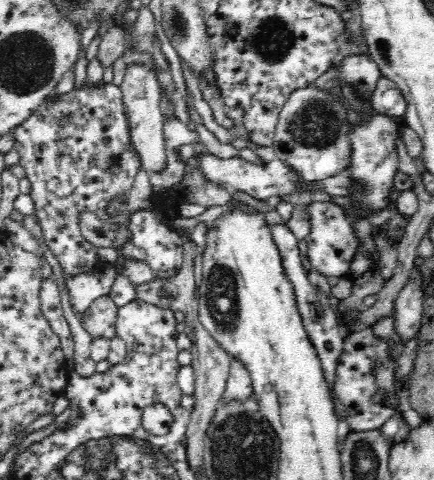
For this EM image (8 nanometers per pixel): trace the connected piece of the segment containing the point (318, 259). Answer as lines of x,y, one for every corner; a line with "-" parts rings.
314,202
310,204
310,221
312,228
307,237
307,254
312,268
324,277
348,277
350,276
350,264
354,260
354,254
360,248
360,242
356,238
355,225
351,224
345,216
344,210
328,202

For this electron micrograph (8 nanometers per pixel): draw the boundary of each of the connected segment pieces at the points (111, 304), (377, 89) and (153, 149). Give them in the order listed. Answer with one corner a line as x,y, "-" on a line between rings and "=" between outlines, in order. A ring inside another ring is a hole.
108,294
94,299
90,308
80,314
83,328
93,339
112,339
117,337
116,323
119,306
=
380,72
378,80
374,82
374,90
370,94
370,108
376,113
388,115
401,120
406,114
408,103
402,96
400,89
=
128,64
120,88
128,114
131,141
141,158
142,168
146,169
149,175
165,171
167,165
167,146
163,131
165,120
160,111
160,85
156,73
143,64

